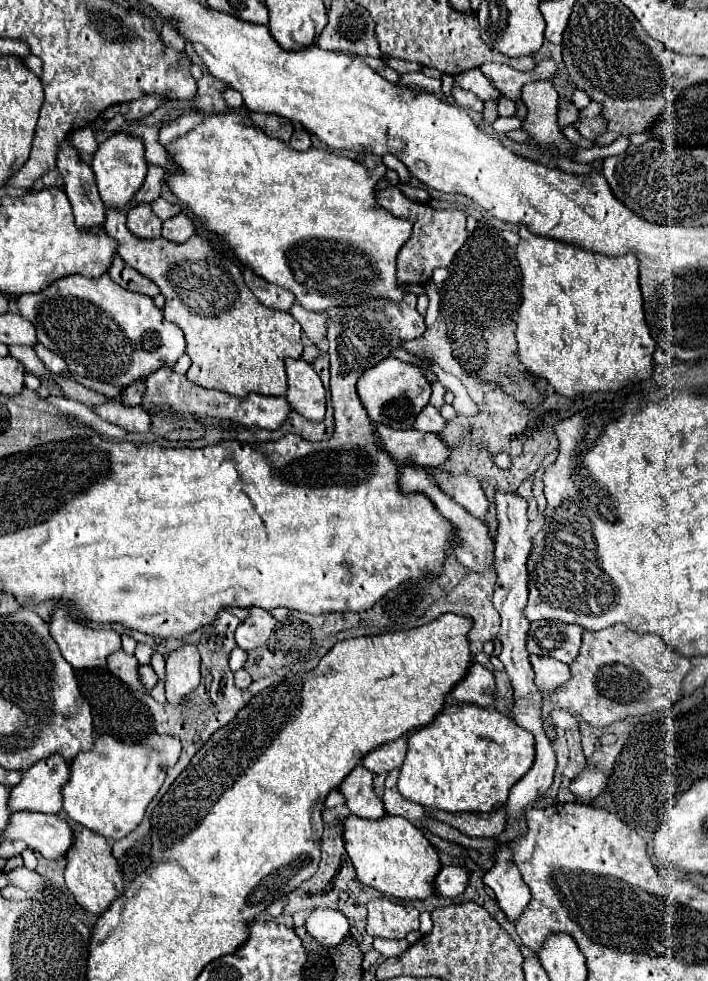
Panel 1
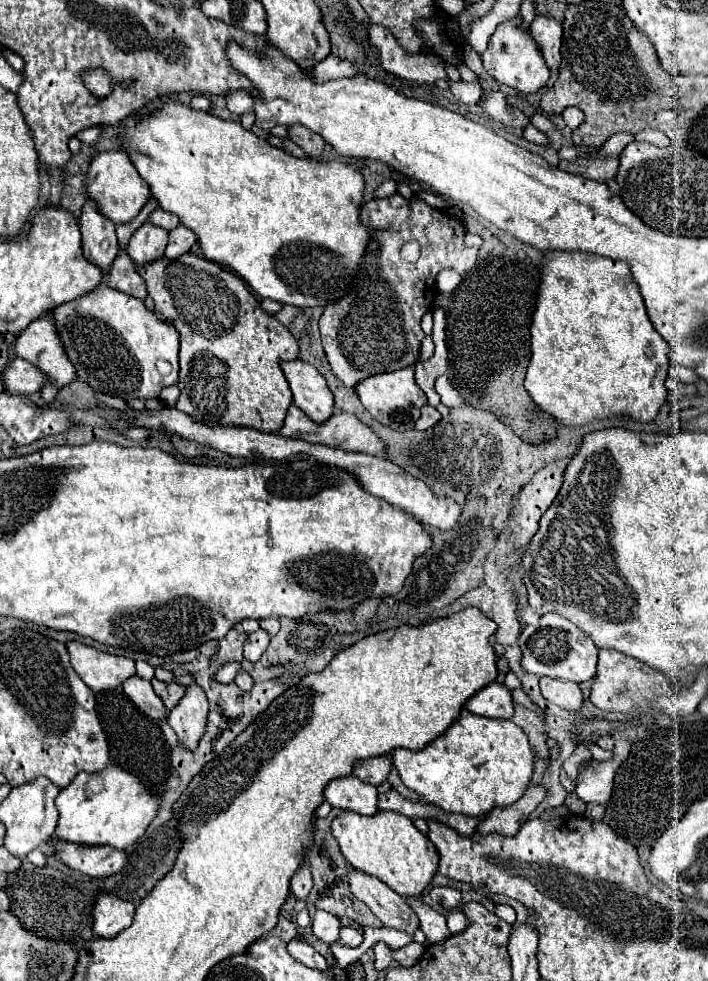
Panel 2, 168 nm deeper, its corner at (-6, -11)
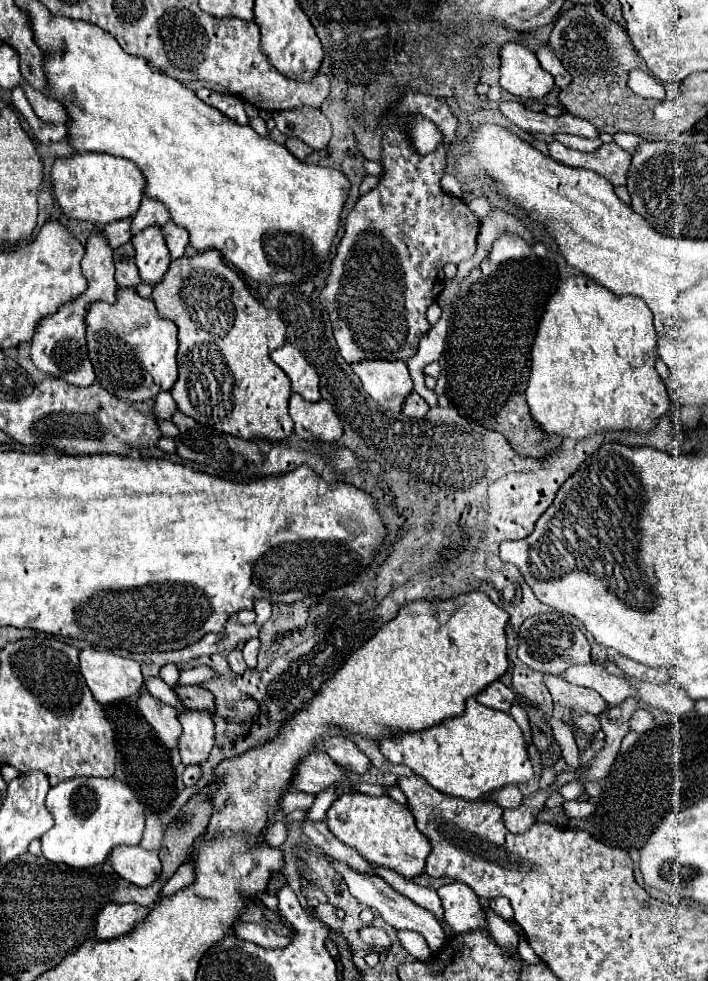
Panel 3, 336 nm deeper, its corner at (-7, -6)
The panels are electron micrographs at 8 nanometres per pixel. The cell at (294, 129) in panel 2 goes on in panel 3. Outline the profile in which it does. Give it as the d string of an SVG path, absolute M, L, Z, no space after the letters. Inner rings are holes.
M296 107L286 111L276 111L276 127L288 137L298 137L308 143L312 149L324 149L330 141L330 121L320 109L314 107Z

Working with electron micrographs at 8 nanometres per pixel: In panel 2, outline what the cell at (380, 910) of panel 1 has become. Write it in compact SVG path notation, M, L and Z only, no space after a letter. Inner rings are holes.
M349 864L347 870L349 870L349 890L357 900L369 906L369 910L383 922L383 926L415 934L415 930L419 928L419 920L415 912L407 906L403 896L395 894L393 890L387 890L383 882L371 878L369 874L363 874L361 870L355 870Z

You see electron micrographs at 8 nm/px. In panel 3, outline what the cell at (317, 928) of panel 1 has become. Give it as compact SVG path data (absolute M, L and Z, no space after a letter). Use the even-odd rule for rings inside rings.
M372 925L360 927L360 929L358 929L358 935L360 935L360 939L362 939L366 945L370 945L370 947L384 947L384 949L390 947L390 939L388 939L386 931L376 929L376 927L372 927Z

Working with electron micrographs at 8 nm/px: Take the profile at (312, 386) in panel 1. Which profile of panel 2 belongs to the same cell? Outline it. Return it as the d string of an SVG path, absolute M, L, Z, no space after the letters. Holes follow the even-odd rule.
M295 358L289 362L281 362L281 370L293 392L293 404L299 406L311 420L325 422L335 408L333 394L315 366Z

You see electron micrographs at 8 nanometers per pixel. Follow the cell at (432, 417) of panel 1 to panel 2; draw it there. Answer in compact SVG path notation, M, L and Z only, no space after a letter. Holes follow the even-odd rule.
M425 404L425 406L423 406L423 410L421 410L419 420L415 422L415 428L417 428L417 430L427 430L427 428L435 426L435 422L439 422L439 418L441 418L441 414L439 414L433 406Z

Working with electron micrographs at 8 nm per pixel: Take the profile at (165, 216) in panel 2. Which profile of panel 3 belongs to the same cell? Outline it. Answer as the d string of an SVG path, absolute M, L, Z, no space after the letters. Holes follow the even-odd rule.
M144 197L138 213L132 217L132 233L138 233L150 225L166 225L170 221L170 211L166 209L164 203L156 199Z

